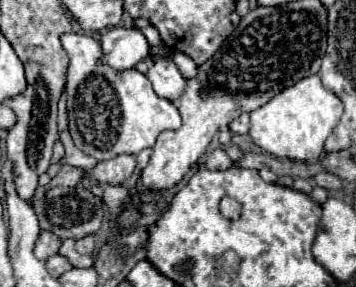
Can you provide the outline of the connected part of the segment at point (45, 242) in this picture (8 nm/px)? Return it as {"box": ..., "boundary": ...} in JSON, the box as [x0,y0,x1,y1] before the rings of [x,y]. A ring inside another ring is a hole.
{"box":[35,231,63,261],"boundary":[[[43,231],[43,233],[39,235],[37,243],[35,243],[35,255],[37,255],[37,259],[47,261],[49,257],[57,255],[61,243],[63,243],[63,241],[61,241],[59,237],[55,237],[55,233],[47,233],[47,231]]]}

